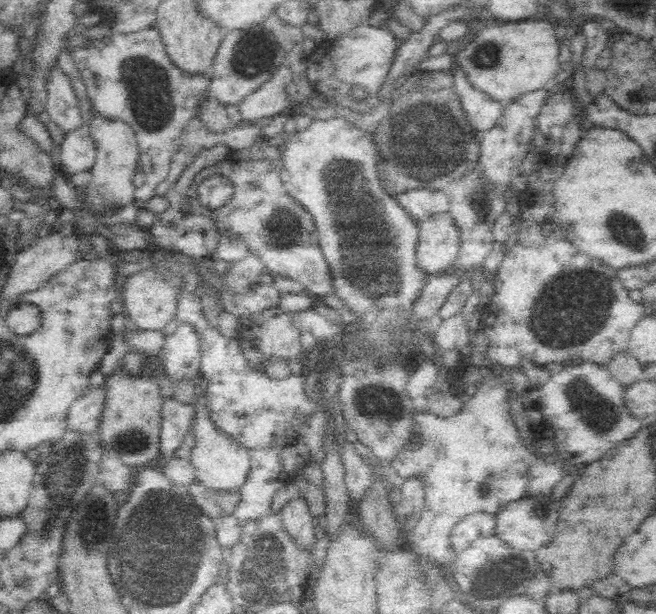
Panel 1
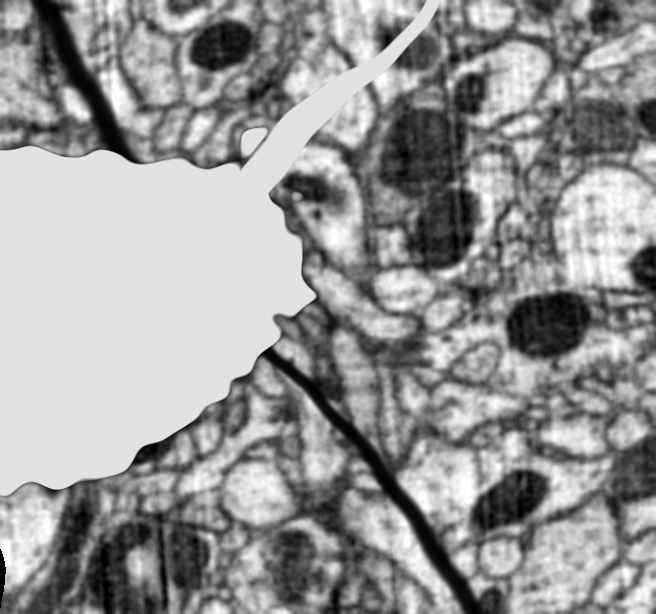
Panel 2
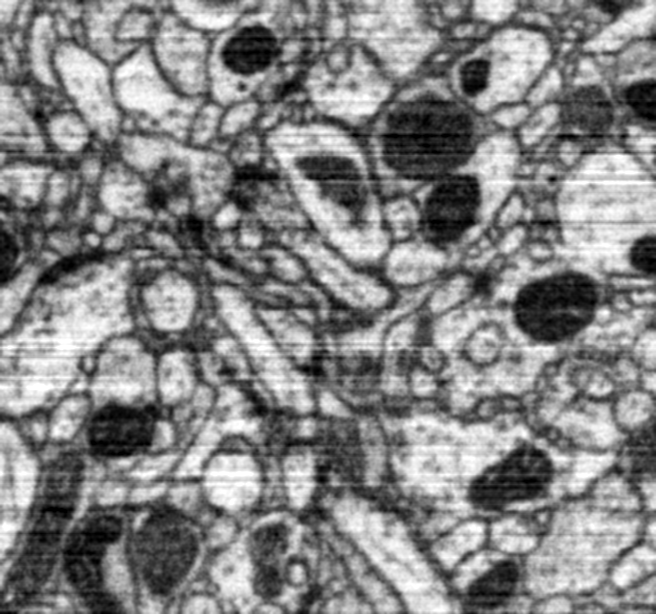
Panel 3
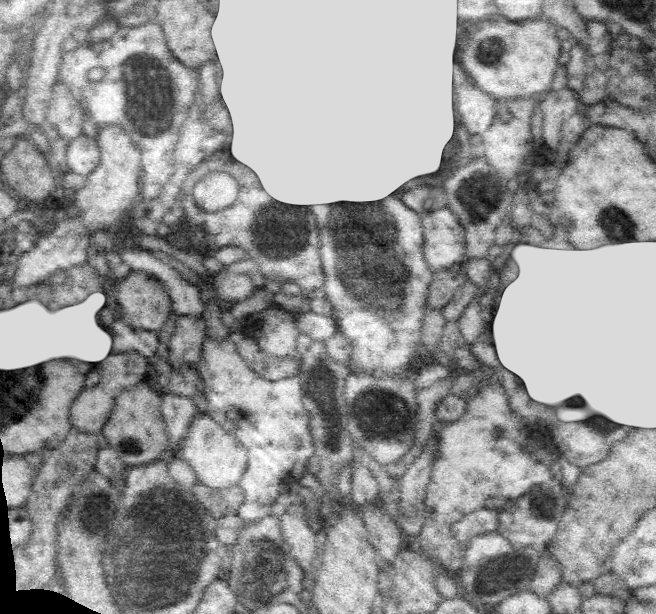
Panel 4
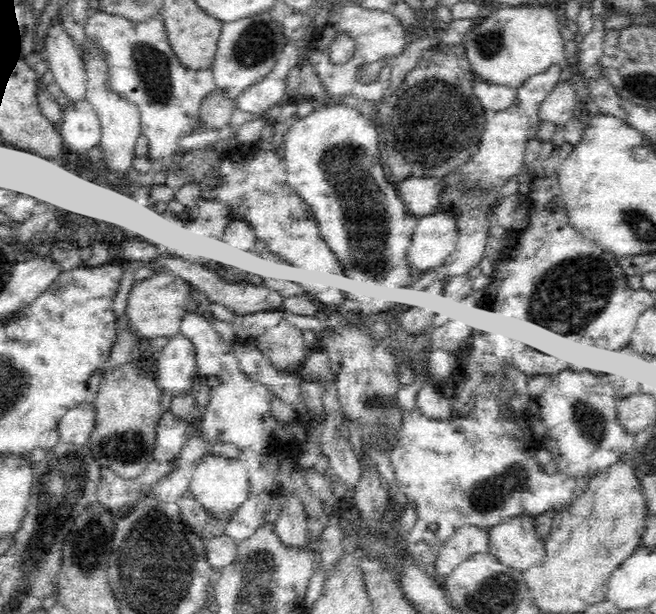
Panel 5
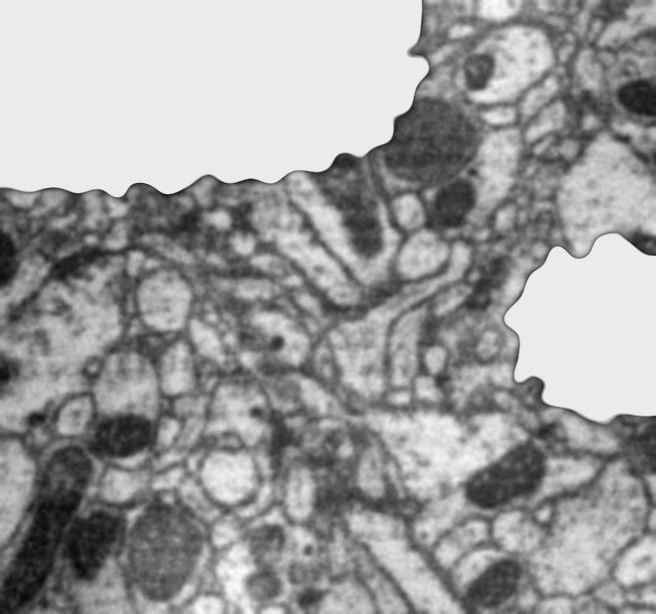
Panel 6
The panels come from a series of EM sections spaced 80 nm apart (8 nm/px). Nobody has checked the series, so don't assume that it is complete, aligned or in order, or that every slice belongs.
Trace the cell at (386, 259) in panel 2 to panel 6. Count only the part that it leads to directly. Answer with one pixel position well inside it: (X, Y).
(409, 214)

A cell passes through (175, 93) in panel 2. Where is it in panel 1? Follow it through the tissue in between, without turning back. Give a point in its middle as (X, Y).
(191, 42)

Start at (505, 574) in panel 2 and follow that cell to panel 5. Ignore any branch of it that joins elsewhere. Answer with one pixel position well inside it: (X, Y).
(517, 545)

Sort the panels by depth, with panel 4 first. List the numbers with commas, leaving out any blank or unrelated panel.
4, 1, 5, 6, 3, 2

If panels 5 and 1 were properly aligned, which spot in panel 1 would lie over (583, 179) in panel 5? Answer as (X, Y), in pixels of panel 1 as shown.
(578, 194)

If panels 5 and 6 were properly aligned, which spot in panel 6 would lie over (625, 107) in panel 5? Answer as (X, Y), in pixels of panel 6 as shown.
(621, 119)

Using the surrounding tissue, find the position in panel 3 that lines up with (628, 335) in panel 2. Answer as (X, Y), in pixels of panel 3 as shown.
(627, 317)

